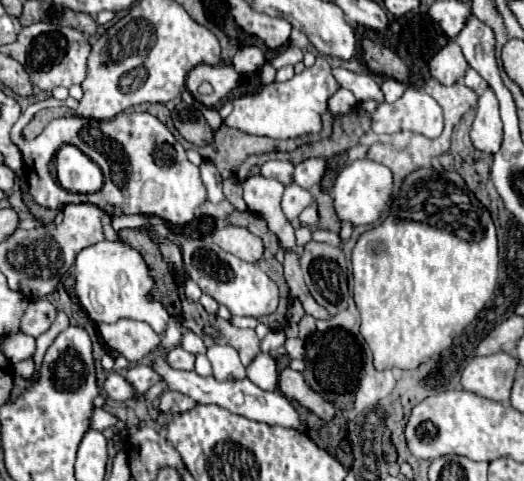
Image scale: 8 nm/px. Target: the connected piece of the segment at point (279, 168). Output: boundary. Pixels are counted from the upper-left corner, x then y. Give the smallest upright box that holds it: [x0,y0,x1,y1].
[260,160,294,186]

